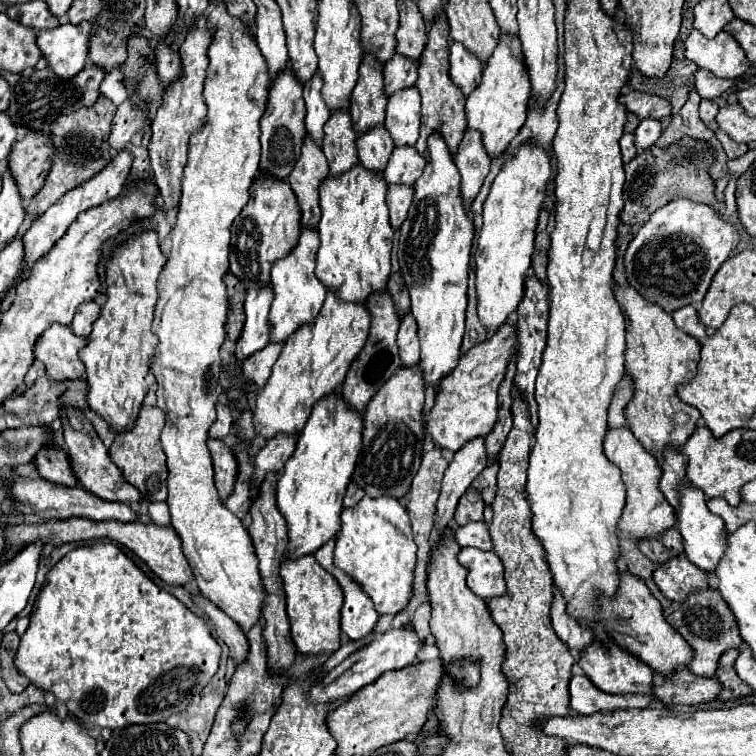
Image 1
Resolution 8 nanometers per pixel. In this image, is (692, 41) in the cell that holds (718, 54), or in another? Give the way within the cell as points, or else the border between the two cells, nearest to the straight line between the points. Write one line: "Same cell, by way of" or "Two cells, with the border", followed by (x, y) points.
Same cell, by way of (704, 53)

